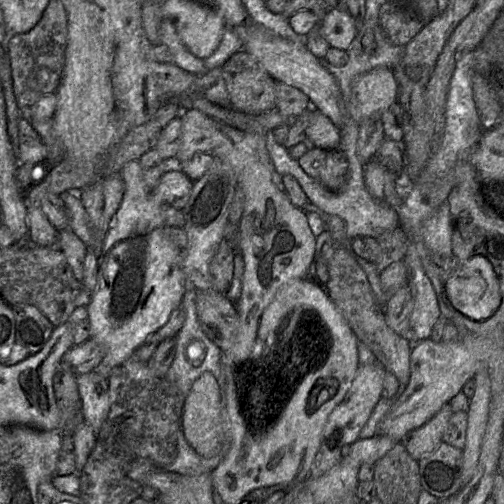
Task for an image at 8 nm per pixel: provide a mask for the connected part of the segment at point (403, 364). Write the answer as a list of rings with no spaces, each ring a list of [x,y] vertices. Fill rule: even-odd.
[[[324,246],[321,252],[320,258],[328,262],[330,270],[330,281],[327,285],[330,298],[352,326],[359,341],[369,346],[378,363],[386,371],[392,372],[401,386],[406,387],[411,376],[412,344],[405,336],[397,334],[387,325],[384,314],[386,301],[376,296],[365,270],[351,253],[350,247]]]

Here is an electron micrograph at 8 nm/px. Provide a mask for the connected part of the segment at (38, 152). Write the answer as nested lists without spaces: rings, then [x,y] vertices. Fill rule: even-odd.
[[[27,116],[18,122],[18,160],[20,163],[39,164],[49,159],[49,146],[33,129]]]

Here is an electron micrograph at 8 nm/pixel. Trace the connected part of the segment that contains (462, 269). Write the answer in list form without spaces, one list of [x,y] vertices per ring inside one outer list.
[[[473,256],[452,273],[445,284],[446,296],[454,310],[471,320],[483,321],[493,315],[502,302],[498,277],[491,263],[483,256]]]

